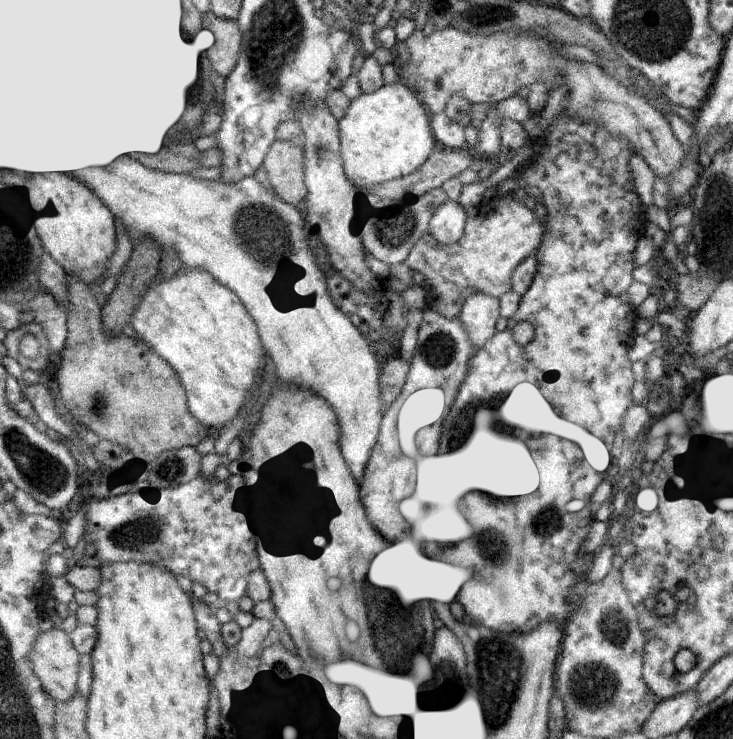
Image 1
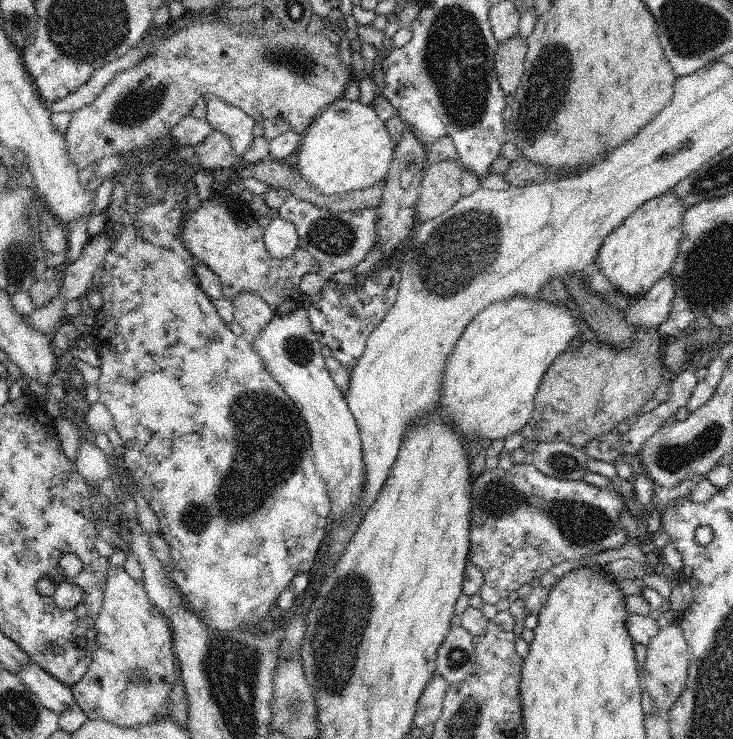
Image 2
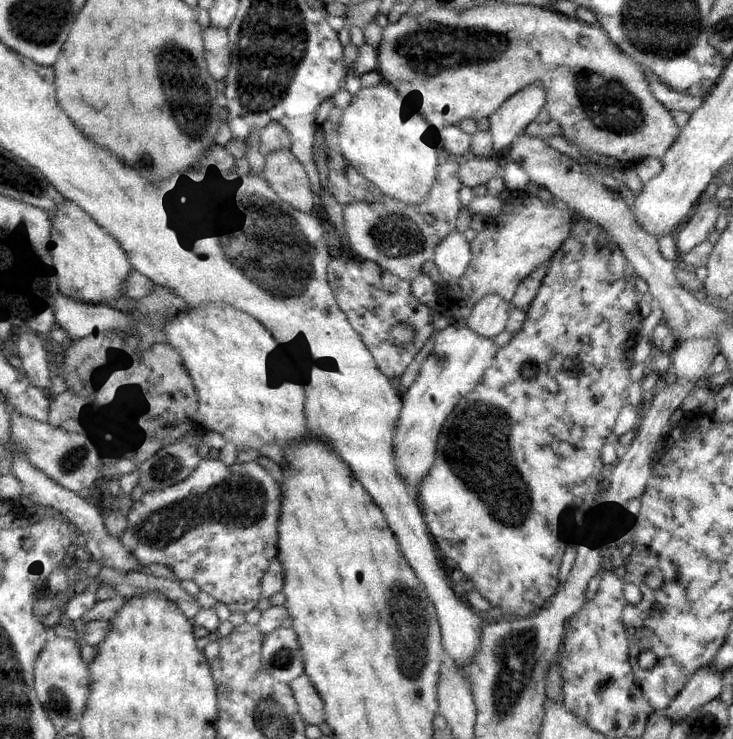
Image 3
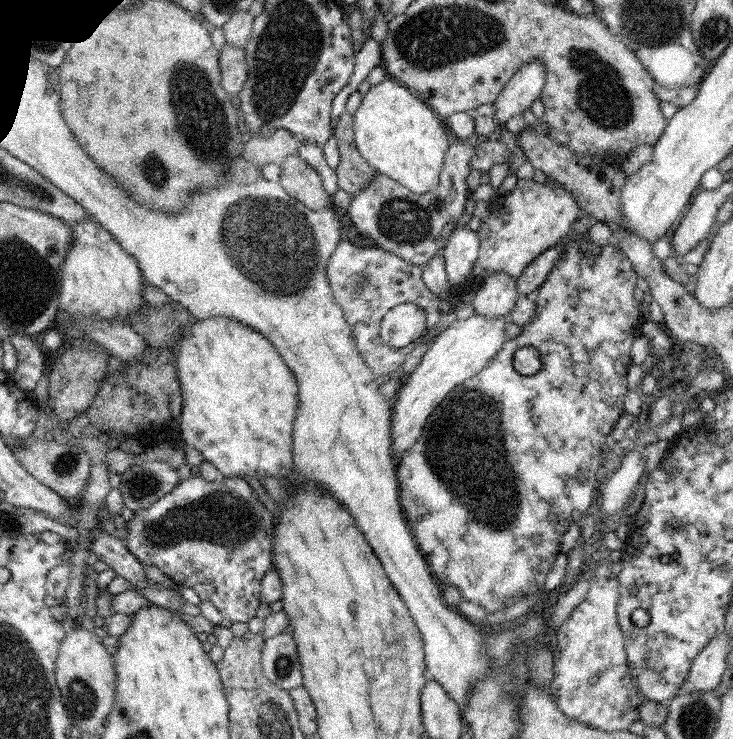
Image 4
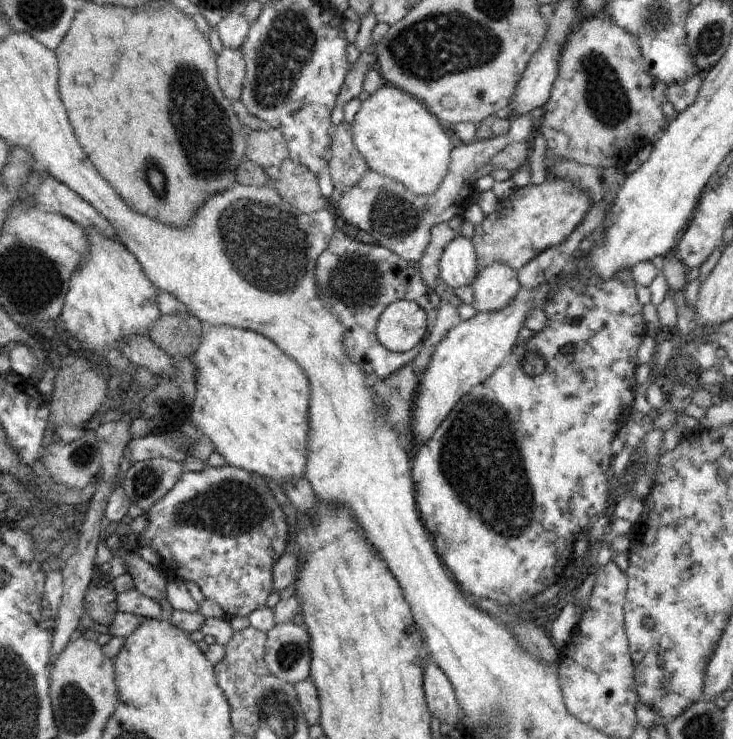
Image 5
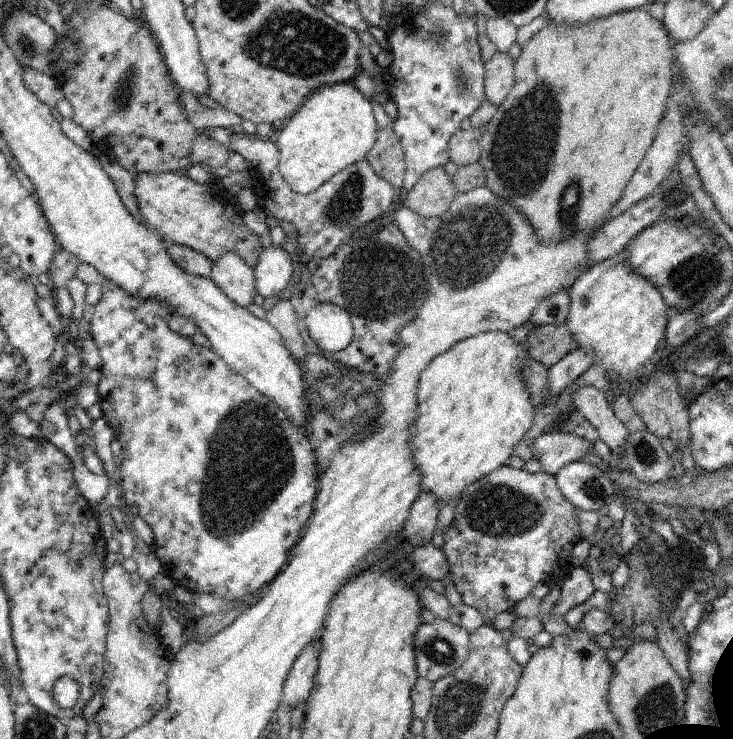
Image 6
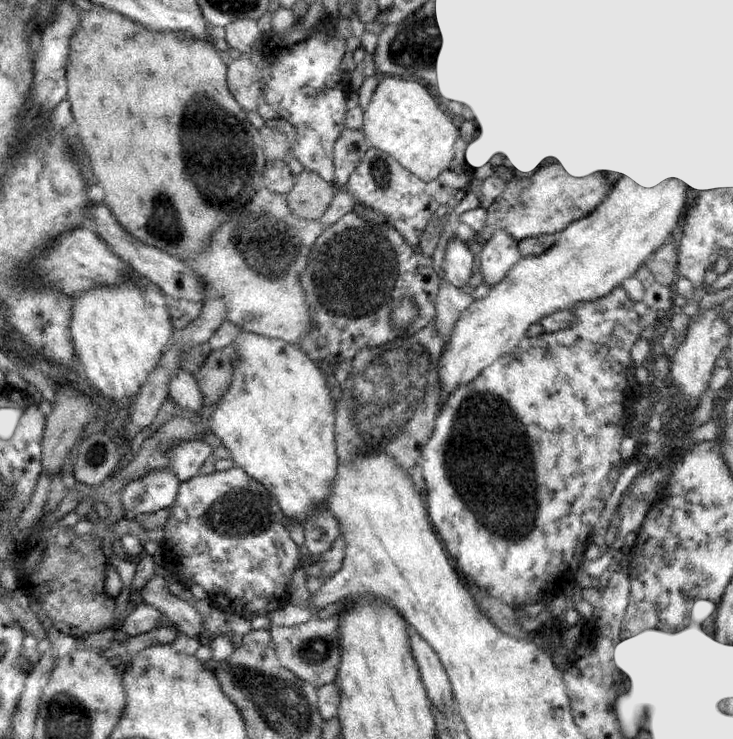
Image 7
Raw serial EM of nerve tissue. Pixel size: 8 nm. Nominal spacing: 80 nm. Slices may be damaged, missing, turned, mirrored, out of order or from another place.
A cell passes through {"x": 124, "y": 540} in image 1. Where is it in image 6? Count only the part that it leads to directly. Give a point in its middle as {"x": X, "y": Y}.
{"x": 508, "y": 533}

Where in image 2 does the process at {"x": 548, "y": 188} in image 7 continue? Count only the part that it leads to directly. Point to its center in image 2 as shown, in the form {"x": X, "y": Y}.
{"x": 229, "y": 244}

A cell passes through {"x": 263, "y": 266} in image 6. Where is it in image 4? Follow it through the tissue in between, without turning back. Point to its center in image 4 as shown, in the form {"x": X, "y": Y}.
{"x": 462, "y": 251}

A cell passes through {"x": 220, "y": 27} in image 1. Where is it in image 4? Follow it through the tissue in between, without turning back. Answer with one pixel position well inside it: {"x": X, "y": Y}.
{"x": 233, "y": 63}

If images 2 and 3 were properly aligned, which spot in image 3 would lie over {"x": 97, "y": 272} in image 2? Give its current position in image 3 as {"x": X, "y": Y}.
{"x": 638, "y": 266}

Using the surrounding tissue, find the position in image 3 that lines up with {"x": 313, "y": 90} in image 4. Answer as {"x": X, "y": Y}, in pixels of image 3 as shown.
{"x": 300, "y": 87}

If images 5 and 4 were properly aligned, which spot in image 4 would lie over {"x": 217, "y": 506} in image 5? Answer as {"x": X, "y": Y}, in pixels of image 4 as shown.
{"x": 210, "y": 517}

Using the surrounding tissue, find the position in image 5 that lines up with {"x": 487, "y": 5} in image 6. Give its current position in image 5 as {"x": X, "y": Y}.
{"x": 245, "y": 5}

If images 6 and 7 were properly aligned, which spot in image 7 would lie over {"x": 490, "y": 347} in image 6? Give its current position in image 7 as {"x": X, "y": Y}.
{"x": 247, "y": 348}

